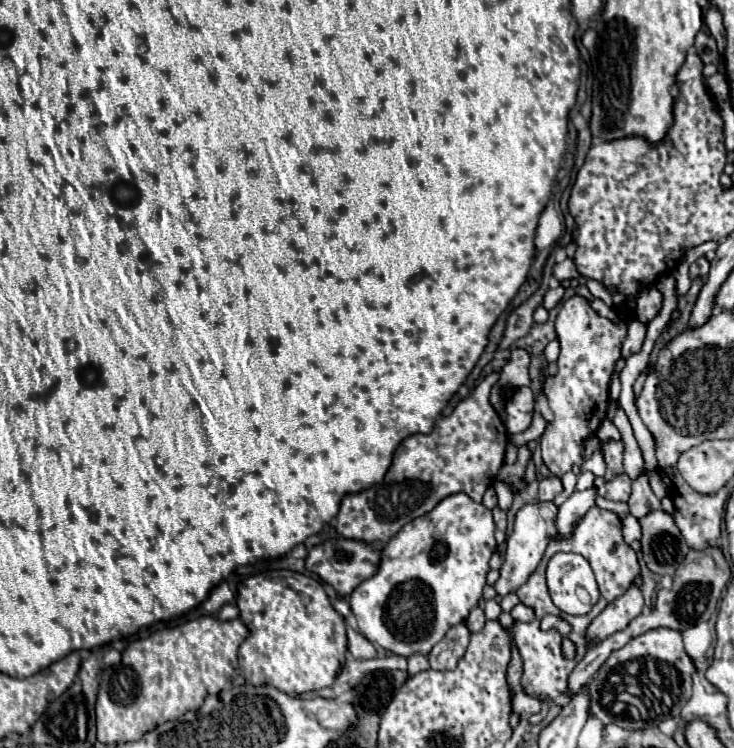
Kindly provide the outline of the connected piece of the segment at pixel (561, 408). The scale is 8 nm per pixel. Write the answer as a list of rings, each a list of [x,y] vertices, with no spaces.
[[[573,295],[563,303],[555,319],[555,329],[561,343],[557,361],[559,371],[555,377],[547,377],[545,383],[545,393],[555,419],[547,423],[541,435],[541,453],[547,469],[561,479],[575,463],[581,465],[585,461],[583,441],[595,435],[601,421],[607,417],[611,401],[609,381],[613,375],[613,365],[621,357],[621,345],[627,337],[627,323],[611,323],[607,317],[597,315],[585,297]]]

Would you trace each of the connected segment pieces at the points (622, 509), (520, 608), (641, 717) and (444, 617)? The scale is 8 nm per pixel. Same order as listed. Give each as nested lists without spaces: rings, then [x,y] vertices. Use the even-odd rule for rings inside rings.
[[[597,495],[596,505],[601,509],[612,511],[618,514],[621,520],[623,520],[626,515],[629,514],[629,507],[626,503],[610,501],[599,495]]]
[[[523,603],[515,605],[515,607],[511,609],[511,615],[513,615],[514,621],[533,620],[535,618],[533,607],[525,607]]]
[[[651,629],[615,651],[591,679],[591,713],[605,725],[615,723],[629,731],[655,727],[669,717],[677,717],[691,699],[691,675],[693,661],[683,647],[681,633]]]
[[[465,493],[447,495],[429,515],[413,519],[385,543],[377,573],[349,595],[357,629],[389,653],[427,657],[445,633],[477,607],[495,545],[491,511]]]

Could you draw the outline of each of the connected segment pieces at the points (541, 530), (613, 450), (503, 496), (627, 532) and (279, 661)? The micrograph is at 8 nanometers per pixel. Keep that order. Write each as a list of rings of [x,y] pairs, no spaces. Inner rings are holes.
[[[529,503],[523,509],[519,509],[519,513],[515,515],[513,533],[507,539],[505,561],[503,561],[503,567],[501,567],[501,575],[495,583],[497,595],[505,597],[507,593],[515,593],[529,579],[529,575],[537,569],[537,563],[541,561],[541,555],[545,553],[545,547],[547,547],[549,539],[553,539],[557,535],[555,519],[557,519],[555,503]]]
[[[613,439],[605,441],[601,445],[601,453],[607,463],[605,481],[611,481],[615,475],[619,475],[623,471],[623,441],[613,441]]]
[[[495,481],[493,487],[495,487],[497,497],[499,497],[499,507],[501,507],[503,511],[507,511],[507,509],[511,507],[511,503],[513,503],[513,493],[511,493],[511,489],[509,489],[505,483],[499,483],[499,481]]]
[[[629,515],[623,521],[623,539],[633,551],[637,551],[637,553],[641,551],[641,543],[639,543],[641,541],[641,527],[633,515]]]
[[[269,571],[245,579],[237,591],[239,617],[251,631],[239,647],[239,667],[243,667],[245,681],[251,685],[271,685],[287,695],[301,695],[307,691],[323,689],[333,685],[337,671],[345,663],[347,635],[345,621],[333,609],[323,585],[313,577],[295,571]]]

